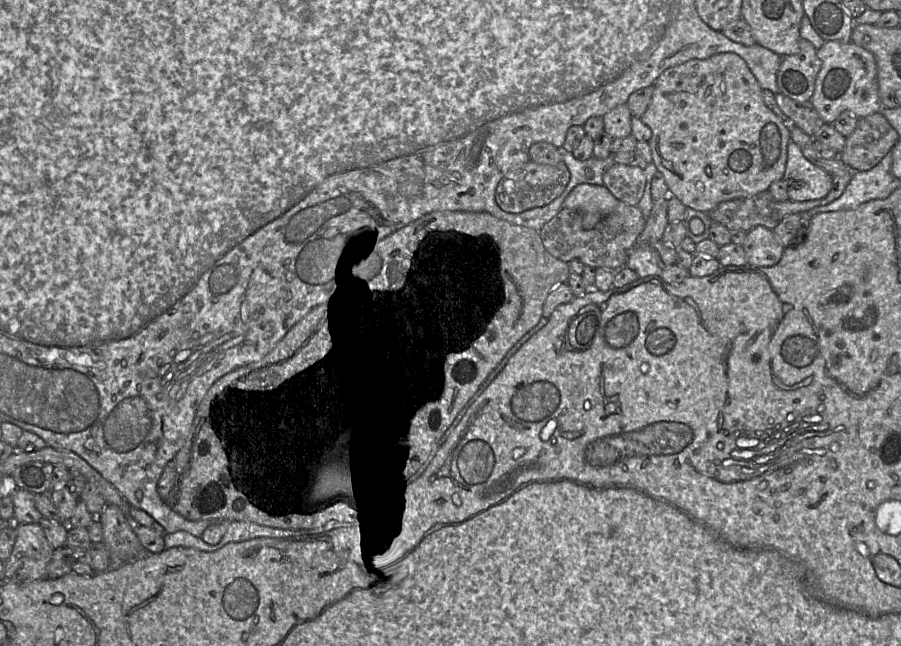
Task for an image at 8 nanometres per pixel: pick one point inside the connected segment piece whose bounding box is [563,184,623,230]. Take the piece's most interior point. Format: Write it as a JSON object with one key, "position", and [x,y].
{"position":[594,202]}

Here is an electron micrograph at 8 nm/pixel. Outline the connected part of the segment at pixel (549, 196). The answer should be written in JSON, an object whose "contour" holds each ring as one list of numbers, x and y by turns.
{"contour":[[529,161,504,176,497,186,495,200,504,212,519,214,549,205,562,195,569,180,569,171,562,161,557,165,537,164]]}

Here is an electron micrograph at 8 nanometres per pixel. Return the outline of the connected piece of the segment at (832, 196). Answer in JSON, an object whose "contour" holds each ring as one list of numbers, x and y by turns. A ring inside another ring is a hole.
{"contour":[[852,172,844,175,832,175,832,188,826,197,809,201,777,201,769,190,760,192,747,198,738,198,719,203,714,209,708,212,710,219,721,223,729,230,744,230,746,232,757,226,764,226,773,230,785,217,807,212,815,207,824,206,838,199,852,178]]}

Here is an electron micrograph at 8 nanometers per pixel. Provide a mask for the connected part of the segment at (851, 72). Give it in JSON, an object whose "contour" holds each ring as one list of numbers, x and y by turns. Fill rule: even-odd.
{"contour":[[825,41,817,50,821,69,815,80,814,93,810,103,825,124,833,124,843,112,849,112,858,119,881,112,877,65,874,55,853,42]]}

